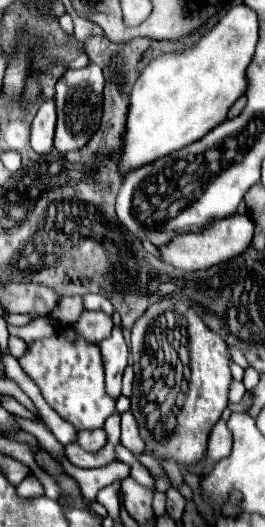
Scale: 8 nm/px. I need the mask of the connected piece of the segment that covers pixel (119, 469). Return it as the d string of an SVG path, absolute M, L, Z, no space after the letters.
M55 458L57 462L63 464L63 470L77 480L79 488L81 488L81 494L95 502L95 496L101 488L117 482L117 480L123 480L127 474L125 472L131 472L131 466L125 464L125 462L109 462L105 466L99 466L99 468L93 468L93 470L83 470L83 468L77 468L73 466L71 462L63 460L63 458Z

